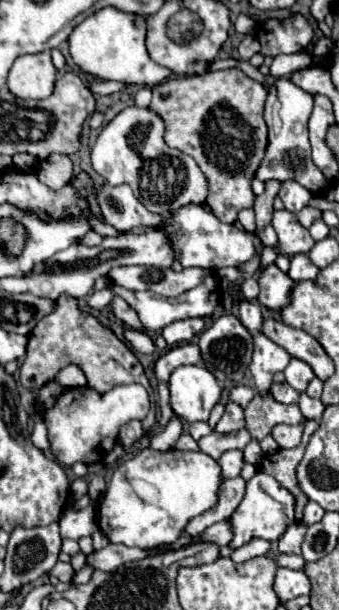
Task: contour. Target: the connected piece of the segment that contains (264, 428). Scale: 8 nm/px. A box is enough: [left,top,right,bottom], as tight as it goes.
[245,392,303,440]

